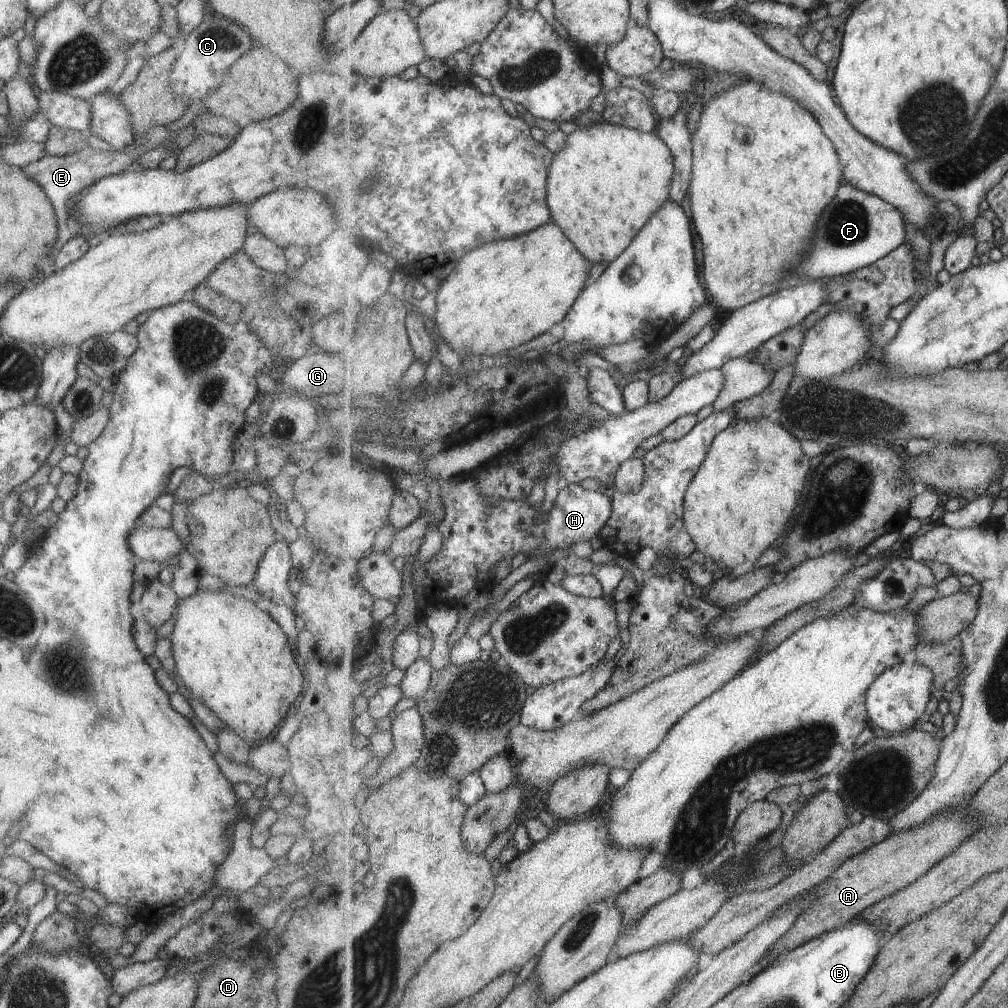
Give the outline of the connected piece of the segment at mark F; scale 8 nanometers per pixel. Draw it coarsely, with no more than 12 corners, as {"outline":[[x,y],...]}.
{"outline":[[845,182],[796,278],[831,280],[906,242],[893,204]]}

